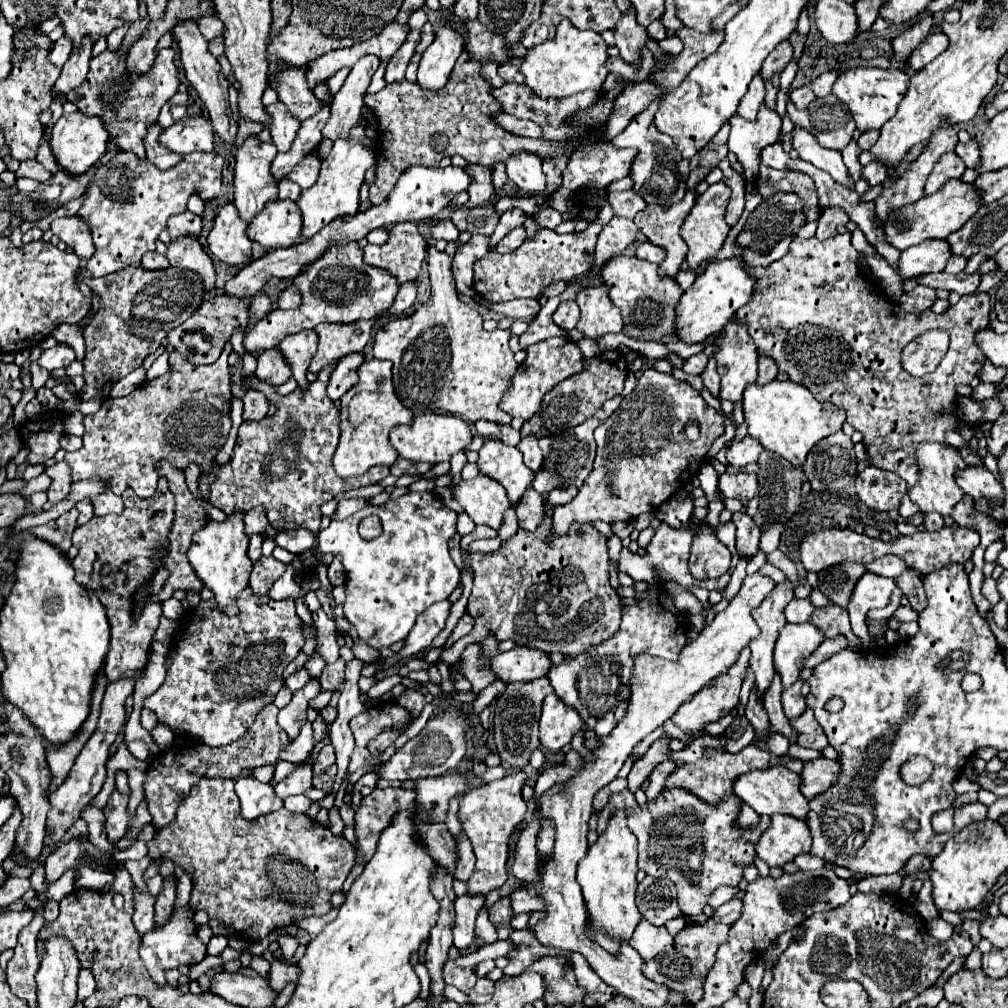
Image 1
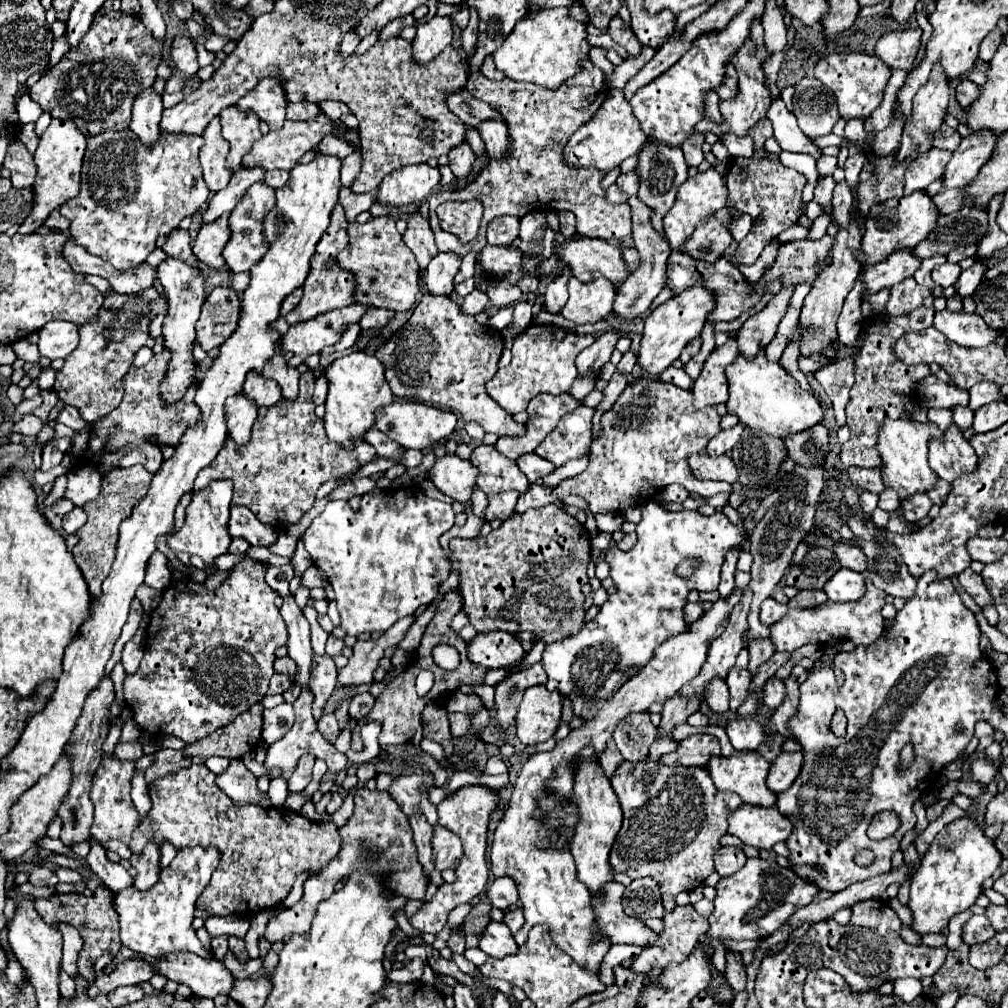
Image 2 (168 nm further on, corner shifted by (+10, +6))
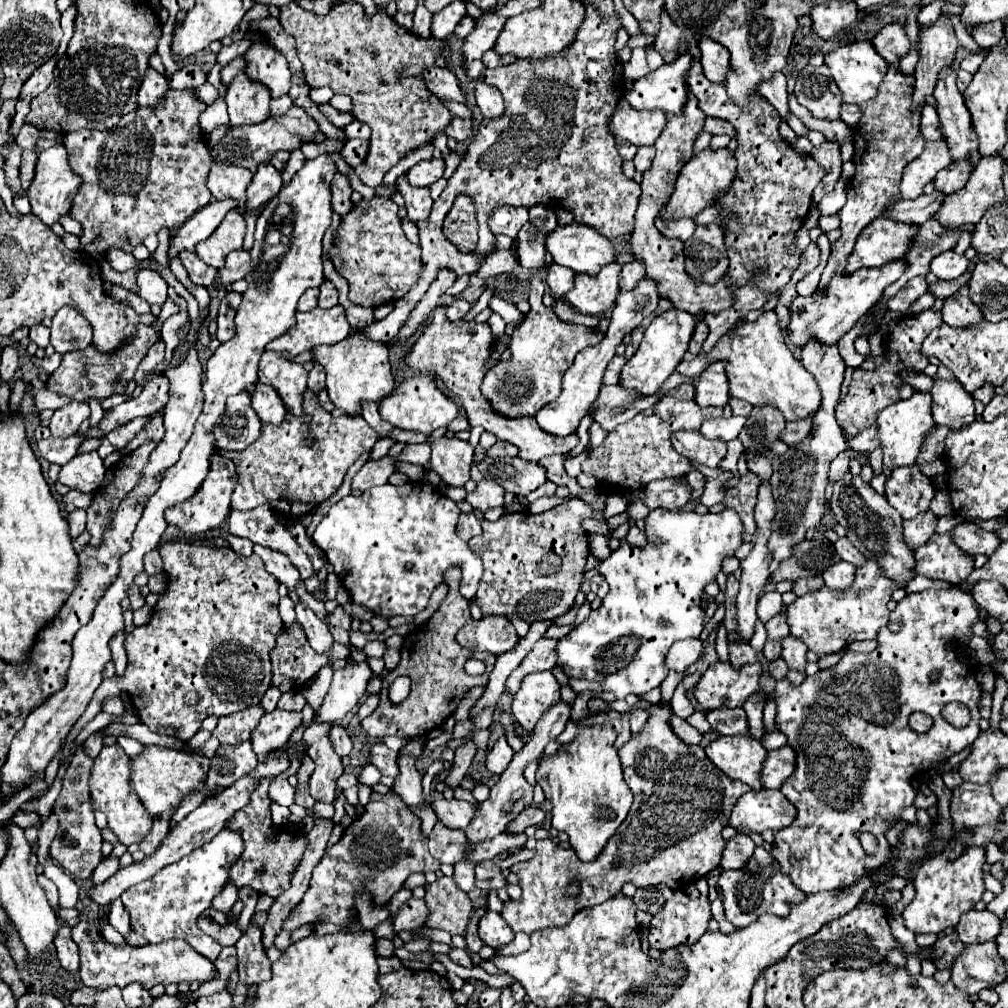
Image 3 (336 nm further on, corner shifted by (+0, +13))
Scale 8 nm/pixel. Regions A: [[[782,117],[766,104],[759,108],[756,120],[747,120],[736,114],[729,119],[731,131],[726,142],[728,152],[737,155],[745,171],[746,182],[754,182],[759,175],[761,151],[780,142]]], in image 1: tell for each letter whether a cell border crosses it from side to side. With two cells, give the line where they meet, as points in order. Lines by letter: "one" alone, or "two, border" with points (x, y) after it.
A: one

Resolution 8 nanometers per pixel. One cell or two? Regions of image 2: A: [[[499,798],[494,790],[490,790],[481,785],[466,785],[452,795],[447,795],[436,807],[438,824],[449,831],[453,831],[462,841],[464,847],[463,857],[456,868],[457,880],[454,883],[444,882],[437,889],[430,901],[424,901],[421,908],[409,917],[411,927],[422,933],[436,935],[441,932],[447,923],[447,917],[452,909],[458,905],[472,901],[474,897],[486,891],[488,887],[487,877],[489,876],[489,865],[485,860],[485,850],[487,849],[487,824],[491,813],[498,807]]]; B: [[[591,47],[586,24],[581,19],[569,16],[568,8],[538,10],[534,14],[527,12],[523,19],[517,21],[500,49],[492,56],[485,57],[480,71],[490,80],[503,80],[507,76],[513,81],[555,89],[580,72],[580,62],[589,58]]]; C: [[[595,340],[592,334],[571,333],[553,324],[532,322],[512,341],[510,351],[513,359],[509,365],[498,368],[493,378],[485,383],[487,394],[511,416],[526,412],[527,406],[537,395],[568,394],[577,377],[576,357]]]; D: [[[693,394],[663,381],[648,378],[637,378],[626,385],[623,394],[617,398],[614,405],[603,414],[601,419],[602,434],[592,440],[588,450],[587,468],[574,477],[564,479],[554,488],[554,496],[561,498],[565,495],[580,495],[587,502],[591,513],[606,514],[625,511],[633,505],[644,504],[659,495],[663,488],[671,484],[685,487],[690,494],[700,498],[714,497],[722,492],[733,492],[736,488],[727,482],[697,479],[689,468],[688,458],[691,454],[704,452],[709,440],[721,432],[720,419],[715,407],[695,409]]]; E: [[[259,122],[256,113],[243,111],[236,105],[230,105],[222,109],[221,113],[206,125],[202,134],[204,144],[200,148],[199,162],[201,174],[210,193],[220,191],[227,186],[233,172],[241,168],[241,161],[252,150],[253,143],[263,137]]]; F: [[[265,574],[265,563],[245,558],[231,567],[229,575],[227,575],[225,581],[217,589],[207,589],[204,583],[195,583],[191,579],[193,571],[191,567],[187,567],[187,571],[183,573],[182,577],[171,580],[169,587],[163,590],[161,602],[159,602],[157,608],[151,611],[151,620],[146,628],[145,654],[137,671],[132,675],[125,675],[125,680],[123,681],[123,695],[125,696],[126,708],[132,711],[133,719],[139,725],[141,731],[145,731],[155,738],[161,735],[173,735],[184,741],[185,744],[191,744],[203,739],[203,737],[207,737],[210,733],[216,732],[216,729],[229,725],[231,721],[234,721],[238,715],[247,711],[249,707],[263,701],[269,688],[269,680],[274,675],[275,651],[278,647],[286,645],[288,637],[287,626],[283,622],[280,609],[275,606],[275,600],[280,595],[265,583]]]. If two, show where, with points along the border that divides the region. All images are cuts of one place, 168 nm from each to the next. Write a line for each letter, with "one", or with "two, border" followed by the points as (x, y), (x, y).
A: one
B: two, border (492, 56), (494, 66), (506, 75)
C: one
D: one
E: two, border (218, 116), (221, 127), (220, 134), (229, 146), (226, 166), (232, 172)
F: one

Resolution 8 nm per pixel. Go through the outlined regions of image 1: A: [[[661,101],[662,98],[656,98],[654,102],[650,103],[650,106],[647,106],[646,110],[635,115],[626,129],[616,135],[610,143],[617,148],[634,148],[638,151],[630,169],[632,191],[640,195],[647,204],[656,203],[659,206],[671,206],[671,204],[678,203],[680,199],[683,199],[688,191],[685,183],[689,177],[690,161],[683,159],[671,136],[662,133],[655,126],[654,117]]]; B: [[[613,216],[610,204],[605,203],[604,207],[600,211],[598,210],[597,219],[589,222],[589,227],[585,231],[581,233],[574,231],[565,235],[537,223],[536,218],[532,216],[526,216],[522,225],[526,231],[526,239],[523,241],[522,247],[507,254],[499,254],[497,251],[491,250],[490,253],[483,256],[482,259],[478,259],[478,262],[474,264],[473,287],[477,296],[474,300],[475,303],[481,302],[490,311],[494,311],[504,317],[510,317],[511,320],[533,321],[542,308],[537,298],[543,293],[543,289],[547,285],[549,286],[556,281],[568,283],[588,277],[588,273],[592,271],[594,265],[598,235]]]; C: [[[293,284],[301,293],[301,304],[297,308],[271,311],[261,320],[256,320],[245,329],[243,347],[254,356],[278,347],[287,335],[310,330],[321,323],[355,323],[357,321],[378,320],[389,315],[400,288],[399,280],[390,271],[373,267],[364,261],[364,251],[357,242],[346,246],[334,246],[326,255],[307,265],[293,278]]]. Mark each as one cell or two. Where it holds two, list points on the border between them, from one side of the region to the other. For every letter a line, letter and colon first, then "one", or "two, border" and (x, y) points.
A: one
B: two, border (477, 297), (491, 302), (505, 302), (521, 297), (536, 298)
C: one

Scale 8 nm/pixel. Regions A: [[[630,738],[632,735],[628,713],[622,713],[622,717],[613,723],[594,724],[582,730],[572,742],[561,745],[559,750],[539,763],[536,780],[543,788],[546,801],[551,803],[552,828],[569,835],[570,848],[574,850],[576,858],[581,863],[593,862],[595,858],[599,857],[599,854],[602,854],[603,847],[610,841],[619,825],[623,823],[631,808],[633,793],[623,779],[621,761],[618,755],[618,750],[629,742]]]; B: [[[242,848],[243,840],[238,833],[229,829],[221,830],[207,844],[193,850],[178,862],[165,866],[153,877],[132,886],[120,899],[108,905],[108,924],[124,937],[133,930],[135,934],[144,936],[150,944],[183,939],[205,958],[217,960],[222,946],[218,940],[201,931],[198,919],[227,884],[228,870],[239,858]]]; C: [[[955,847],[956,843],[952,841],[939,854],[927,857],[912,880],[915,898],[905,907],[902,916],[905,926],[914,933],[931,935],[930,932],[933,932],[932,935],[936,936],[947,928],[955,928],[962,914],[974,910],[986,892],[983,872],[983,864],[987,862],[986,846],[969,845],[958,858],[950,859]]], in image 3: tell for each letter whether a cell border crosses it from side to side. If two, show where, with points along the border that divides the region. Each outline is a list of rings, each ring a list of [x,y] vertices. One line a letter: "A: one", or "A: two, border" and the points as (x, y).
A: two, border (612, 723), (612, 728), (616, 734), (613, 747), (617, 751)
B: two, border (121, 899), (128, 913), (129, 925), (132, 929)
C: one

